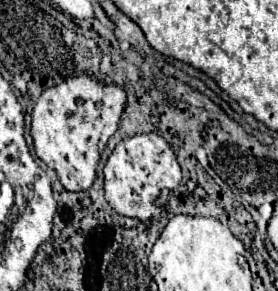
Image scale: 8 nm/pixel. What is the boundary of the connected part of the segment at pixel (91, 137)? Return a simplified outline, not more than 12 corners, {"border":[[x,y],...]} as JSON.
{"border":[[84,72],[32,110],[36,156],[88,190],[126,90]]}

